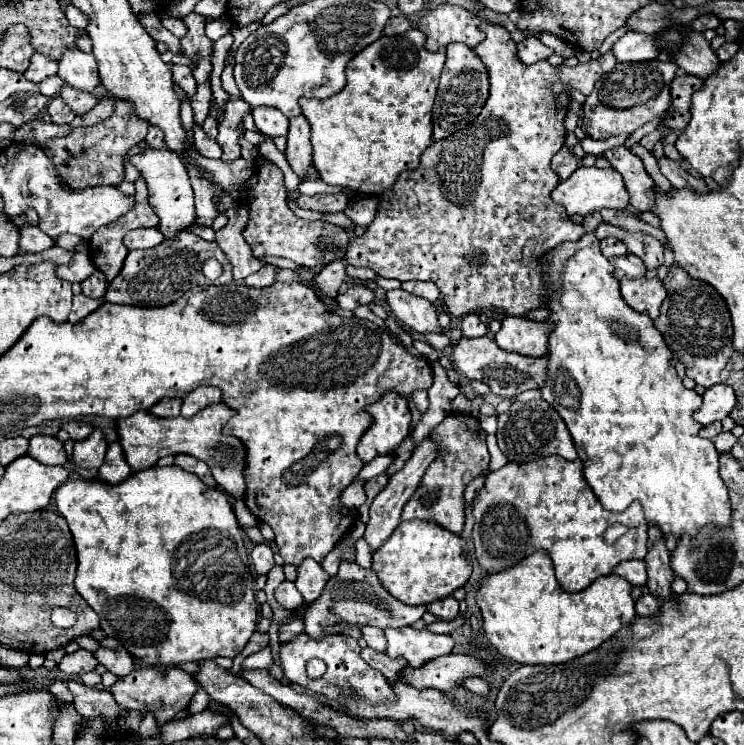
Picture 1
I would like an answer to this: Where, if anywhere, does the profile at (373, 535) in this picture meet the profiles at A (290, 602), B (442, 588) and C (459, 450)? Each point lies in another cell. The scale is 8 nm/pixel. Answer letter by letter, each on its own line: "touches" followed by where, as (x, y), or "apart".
A: apart
B: touches (388, 537)
C: touches (422, 475)

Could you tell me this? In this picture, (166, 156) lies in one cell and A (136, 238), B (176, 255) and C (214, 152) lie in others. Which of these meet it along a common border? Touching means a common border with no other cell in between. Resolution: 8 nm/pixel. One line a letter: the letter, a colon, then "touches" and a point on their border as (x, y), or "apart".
A: touches (160, 232)
B: touches (175, 234)
C: apart

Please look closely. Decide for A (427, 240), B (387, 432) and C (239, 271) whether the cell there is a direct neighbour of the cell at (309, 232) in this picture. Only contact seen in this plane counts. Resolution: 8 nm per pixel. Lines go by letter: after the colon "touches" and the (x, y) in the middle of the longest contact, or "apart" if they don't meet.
A: touches (346, 248)
B: apart
C: touches (244, 237)

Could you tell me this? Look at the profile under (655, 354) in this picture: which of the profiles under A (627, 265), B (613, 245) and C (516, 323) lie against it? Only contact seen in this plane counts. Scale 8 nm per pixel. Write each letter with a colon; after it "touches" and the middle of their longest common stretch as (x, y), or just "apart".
A: touches (613, 270)
B: touches (602, 251)
C: touches (549, 336)

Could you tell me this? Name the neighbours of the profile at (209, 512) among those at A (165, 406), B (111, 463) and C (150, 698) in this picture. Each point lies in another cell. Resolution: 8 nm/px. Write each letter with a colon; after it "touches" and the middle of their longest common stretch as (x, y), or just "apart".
A: apart
B: touches (114, 483)
C: touches (161, 665)

